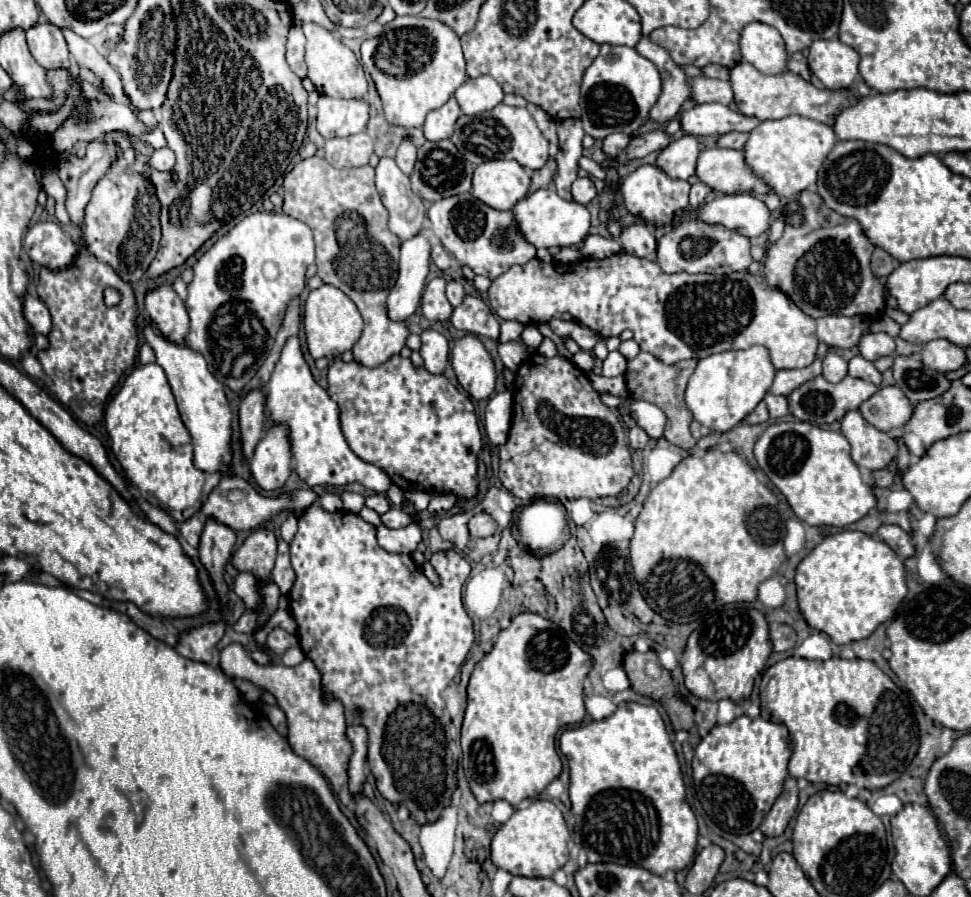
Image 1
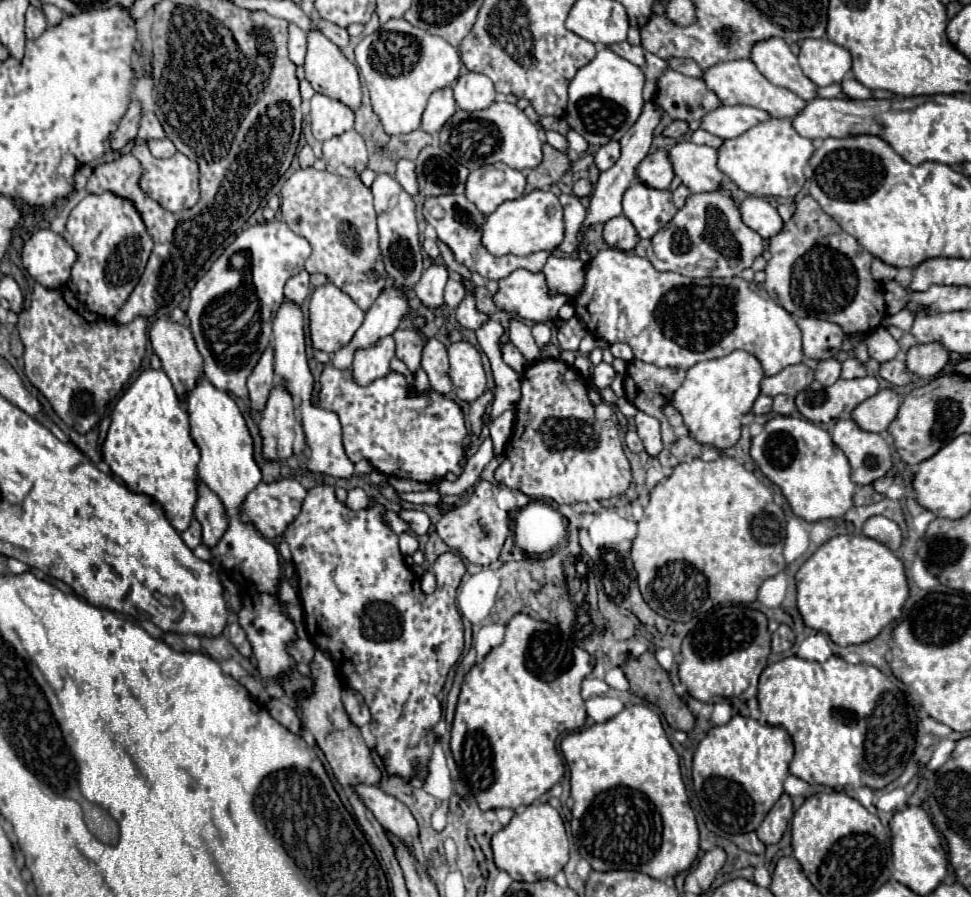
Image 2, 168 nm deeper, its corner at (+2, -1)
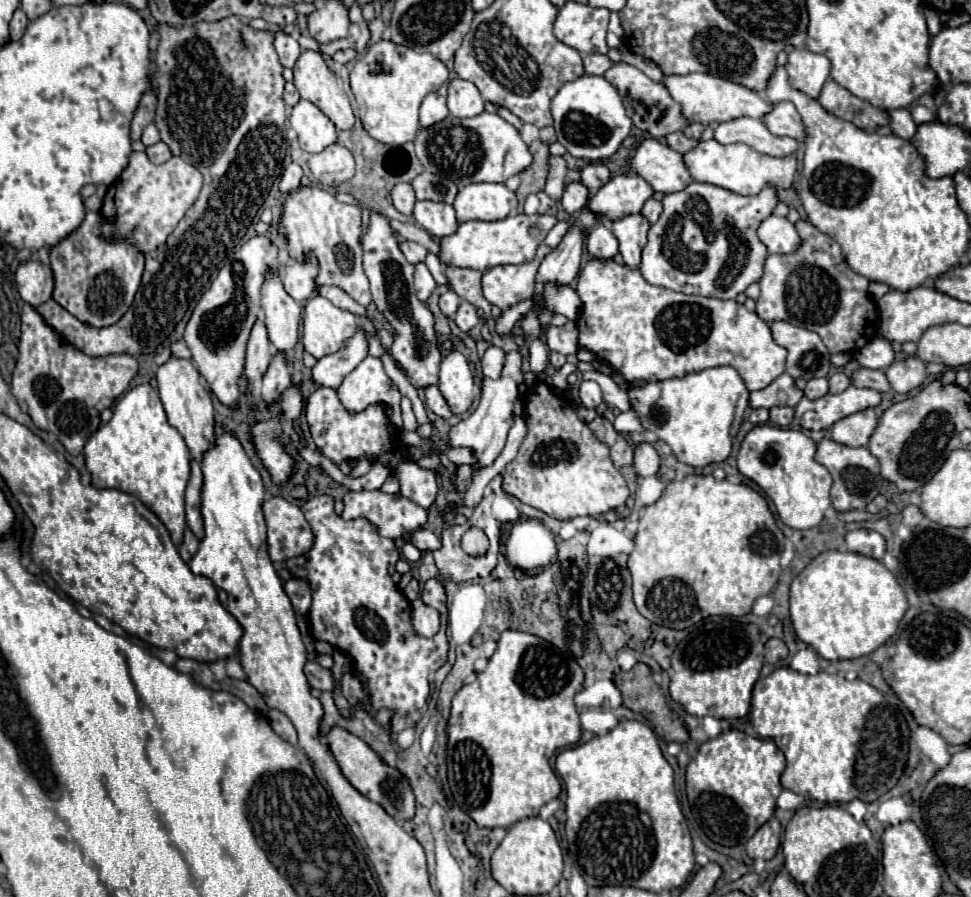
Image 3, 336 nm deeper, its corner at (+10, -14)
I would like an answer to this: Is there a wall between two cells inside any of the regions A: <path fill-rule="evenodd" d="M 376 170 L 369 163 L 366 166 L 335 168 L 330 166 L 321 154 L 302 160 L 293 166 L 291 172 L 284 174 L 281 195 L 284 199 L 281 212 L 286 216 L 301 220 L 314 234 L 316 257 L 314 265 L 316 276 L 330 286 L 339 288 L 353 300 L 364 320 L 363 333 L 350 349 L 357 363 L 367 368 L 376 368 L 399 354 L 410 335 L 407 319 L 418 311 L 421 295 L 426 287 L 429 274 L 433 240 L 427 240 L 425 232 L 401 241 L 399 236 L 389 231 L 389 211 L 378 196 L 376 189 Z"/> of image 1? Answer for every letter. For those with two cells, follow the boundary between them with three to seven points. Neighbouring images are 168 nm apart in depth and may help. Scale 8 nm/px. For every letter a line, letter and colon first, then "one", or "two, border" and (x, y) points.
A: two, border (402, 241), (399, 247), (396, 280), (386, 297), (385, 307), (391, 319), (406, 321)

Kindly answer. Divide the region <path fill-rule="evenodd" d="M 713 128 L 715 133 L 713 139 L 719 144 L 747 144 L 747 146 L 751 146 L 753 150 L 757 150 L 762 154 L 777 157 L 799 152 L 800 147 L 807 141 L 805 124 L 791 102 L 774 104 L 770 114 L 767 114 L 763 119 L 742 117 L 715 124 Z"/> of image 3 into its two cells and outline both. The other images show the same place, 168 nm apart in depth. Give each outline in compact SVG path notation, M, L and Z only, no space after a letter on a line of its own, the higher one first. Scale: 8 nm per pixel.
M791 102L774 104L770 114L763 117L762 121L775 136L793 138L800 147L807 141L805 124Z
M742 117L715 124L713 139L719 144L747 144L753 150L771 156L783 156L799 152L800 146L793 138L775 136L762 119Z

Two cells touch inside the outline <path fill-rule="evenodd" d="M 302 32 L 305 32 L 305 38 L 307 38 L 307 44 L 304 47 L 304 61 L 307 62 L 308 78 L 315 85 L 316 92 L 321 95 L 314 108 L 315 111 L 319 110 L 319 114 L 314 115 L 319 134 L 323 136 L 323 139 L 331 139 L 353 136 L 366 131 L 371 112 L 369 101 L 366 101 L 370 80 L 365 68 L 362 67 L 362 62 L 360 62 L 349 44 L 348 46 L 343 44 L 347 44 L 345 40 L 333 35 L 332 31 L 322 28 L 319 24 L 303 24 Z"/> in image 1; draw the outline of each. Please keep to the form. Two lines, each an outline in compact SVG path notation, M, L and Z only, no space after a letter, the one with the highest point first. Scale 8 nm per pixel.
M303 24L307 44L304 47L304 61L307 62L308 78L320 95L341 99L366 99L370 87L369 76L362 62L345 40L332 34L319 24Z
M321 95L314 115L316 128L323 139L353 136L367 129L371 106L366 99L341 99Z

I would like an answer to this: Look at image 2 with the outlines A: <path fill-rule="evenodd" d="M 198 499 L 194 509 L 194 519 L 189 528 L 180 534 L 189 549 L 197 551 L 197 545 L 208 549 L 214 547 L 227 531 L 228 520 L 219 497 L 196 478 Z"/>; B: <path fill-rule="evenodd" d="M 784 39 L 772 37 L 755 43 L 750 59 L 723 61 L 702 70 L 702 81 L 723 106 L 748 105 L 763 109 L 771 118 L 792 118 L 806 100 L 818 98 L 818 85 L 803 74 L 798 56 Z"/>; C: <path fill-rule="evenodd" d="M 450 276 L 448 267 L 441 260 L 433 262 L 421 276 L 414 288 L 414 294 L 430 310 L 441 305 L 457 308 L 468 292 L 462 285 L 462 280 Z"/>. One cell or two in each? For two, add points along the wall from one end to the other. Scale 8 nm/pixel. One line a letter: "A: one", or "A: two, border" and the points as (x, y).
A: two, border (194, 517), (201, 526), (203, 546)
B: two, border (749, 60), (773, 84), (788, 88), (805, 100)
C: two, border (450, 276), (446, 280), (443, 289), (445, 305)

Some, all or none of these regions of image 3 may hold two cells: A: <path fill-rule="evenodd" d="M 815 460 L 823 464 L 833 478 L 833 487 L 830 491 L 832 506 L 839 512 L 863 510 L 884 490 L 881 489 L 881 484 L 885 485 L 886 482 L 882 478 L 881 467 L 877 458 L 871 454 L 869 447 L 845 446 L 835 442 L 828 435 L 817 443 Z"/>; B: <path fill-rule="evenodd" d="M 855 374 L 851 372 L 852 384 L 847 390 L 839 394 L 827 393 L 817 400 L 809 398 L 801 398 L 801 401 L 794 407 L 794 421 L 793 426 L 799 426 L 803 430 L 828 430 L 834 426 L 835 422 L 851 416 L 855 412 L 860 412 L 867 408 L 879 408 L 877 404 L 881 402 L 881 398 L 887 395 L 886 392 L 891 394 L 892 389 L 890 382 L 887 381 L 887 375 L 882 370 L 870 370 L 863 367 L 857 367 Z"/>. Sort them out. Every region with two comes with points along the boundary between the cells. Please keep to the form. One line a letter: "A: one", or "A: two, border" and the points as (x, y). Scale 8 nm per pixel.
A: one
B: two, border (852, 383), (857, 386), (871, 387), (883, 395)

